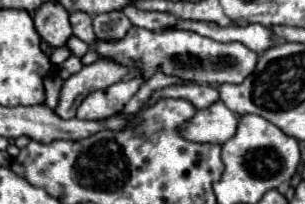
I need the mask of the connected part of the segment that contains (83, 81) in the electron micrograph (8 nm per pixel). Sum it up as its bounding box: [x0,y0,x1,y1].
[56,59,130,119]

